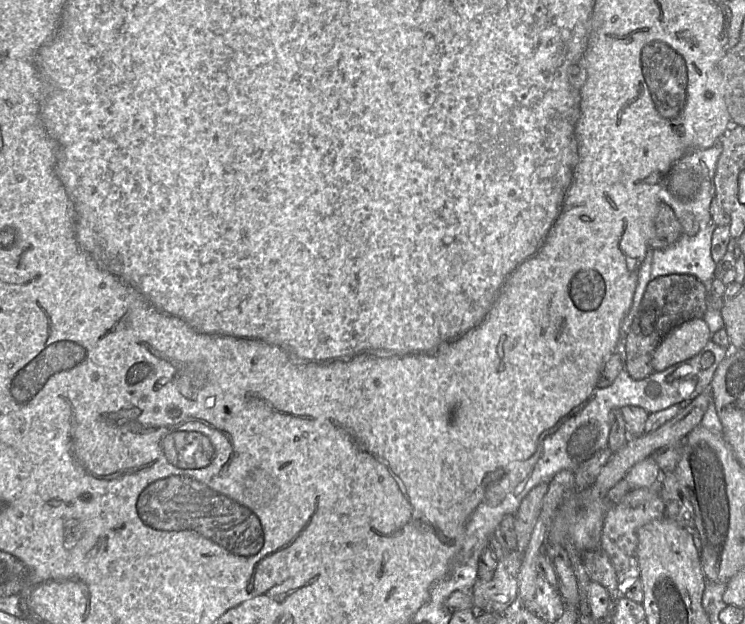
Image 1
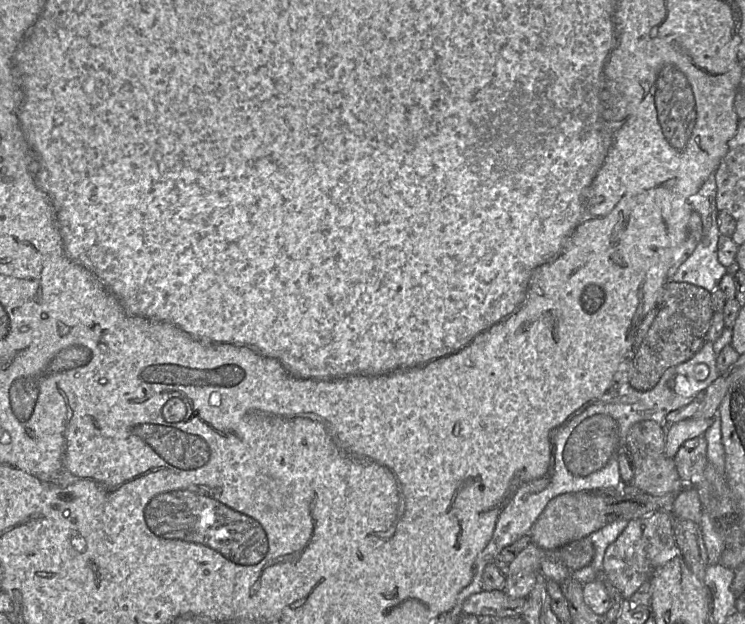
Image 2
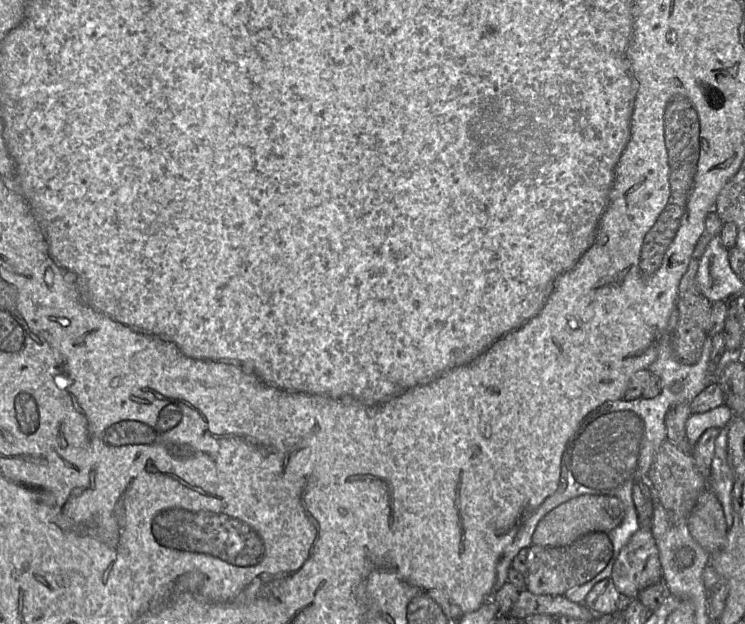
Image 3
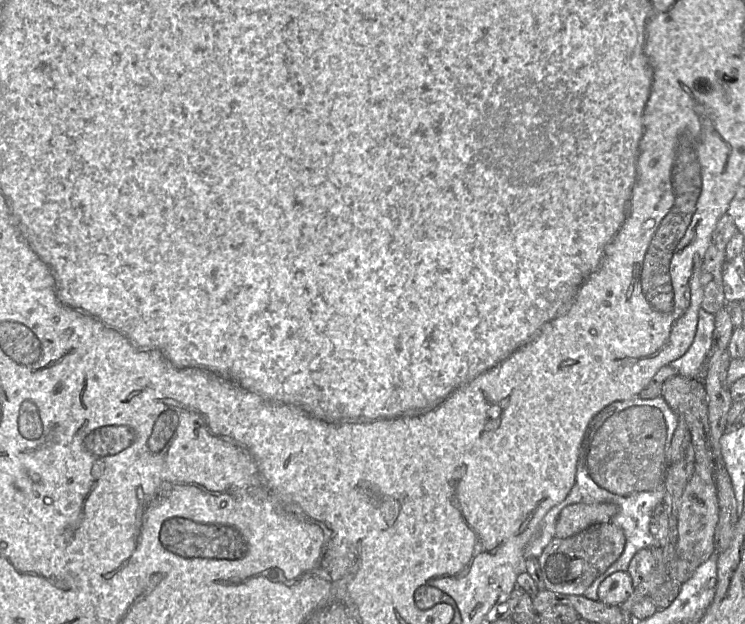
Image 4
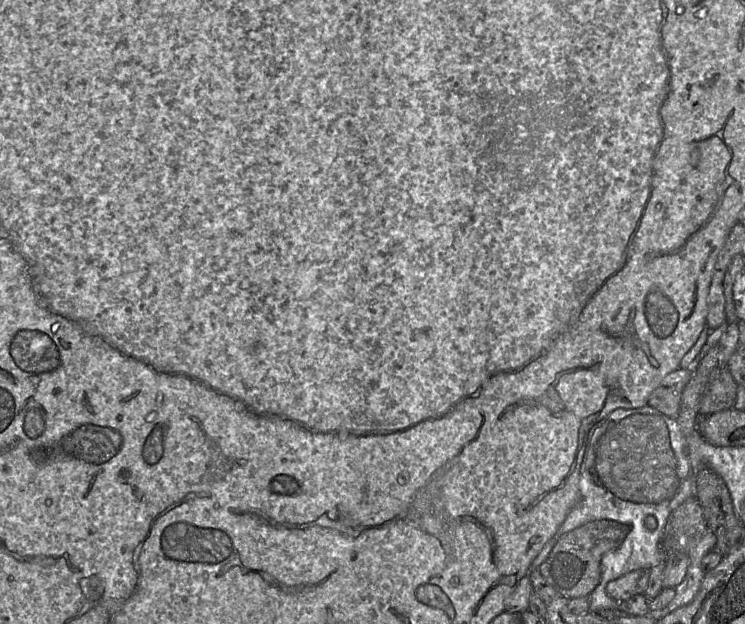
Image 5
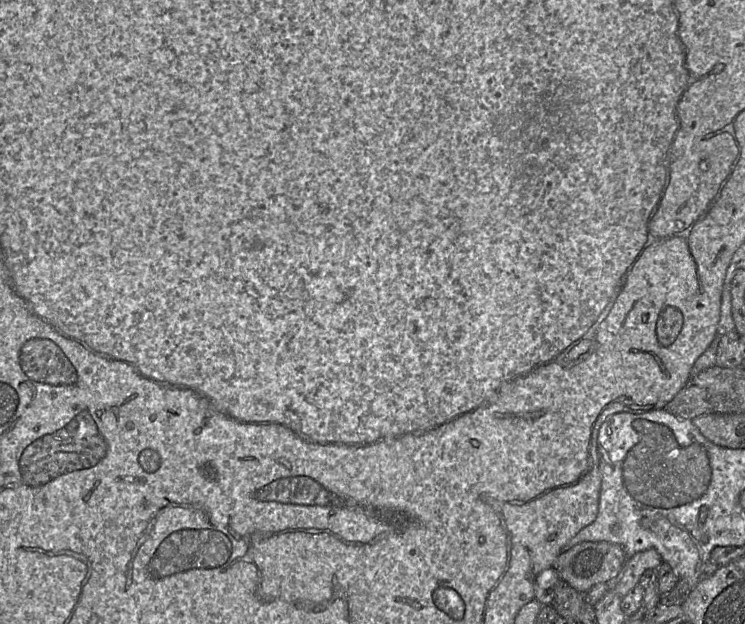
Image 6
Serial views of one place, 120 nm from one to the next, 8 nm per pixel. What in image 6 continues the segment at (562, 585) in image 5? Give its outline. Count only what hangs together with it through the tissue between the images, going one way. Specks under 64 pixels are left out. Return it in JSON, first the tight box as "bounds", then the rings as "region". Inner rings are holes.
{"bounds":[552,541,627,593],"region":[[[585,541],[562,552],[555,560],[552,568],[559,574],[562,581],[576,591],[584,593],[598,583],[606,583],[617,577],[627,560],[623,548],[619,544],[607,541]]]}

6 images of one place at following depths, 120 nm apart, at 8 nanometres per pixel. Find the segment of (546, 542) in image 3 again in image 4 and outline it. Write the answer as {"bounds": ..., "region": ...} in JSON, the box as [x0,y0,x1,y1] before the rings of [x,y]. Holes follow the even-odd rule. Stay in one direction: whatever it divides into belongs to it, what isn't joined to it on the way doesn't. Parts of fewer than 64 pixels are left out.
{"bounds":[555,502,618,538],"region":[[[607,502],[566,506],[558,516],[555,538],[568,538],[592,525],[611,522],[617,512],[618,507]]]}

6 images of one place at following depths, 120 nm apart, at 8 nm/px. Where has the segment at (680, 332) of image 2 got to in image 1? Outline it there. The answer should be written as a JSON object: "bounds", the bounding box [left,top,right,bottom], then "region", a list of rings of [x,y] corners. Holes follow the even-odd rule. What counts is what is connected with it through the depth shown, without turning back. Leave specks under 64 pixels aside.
{"bounds":[624,274,708,380],"region":[[[669,274],[648,282],[629,332],[624,338],[624,368],[633,379],[641,380],[655,372],[652,358],[662,339],[682,323],[694,318],[703,318],[708,307],[707,296],[706,286],[689,274]]]}

